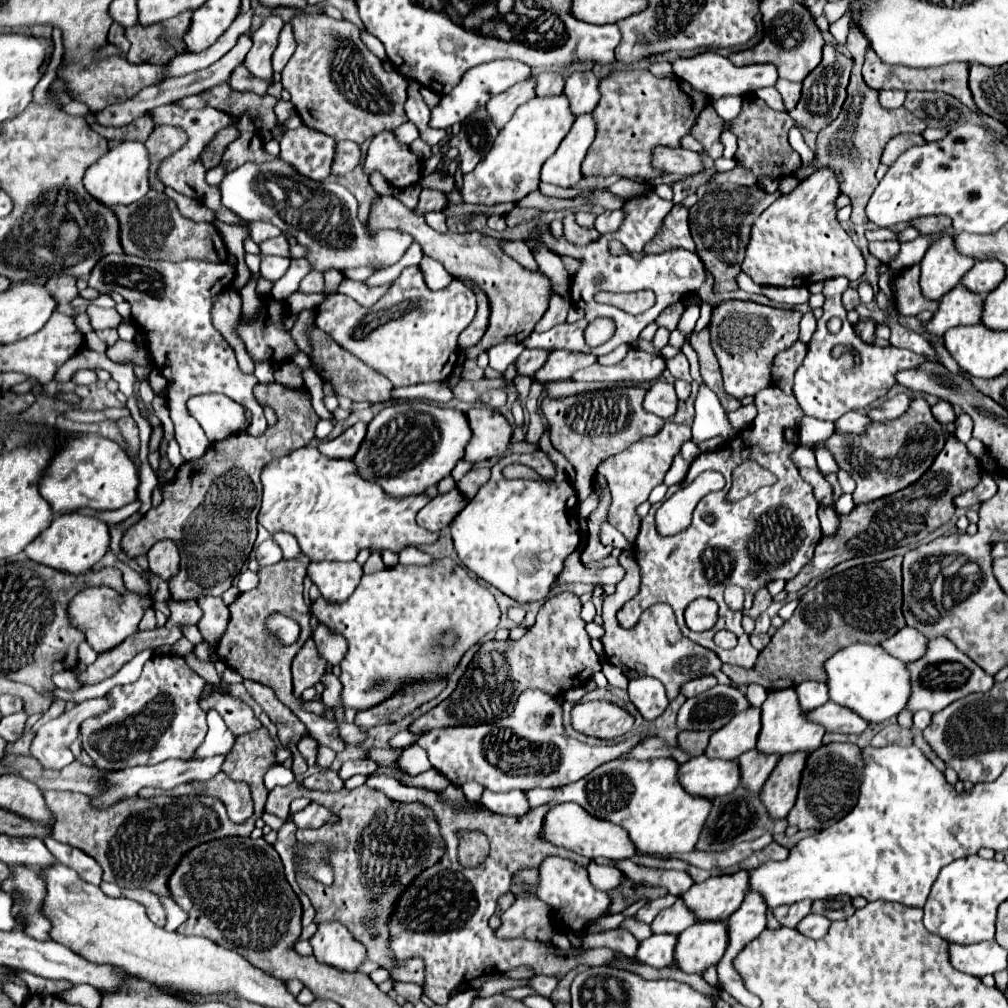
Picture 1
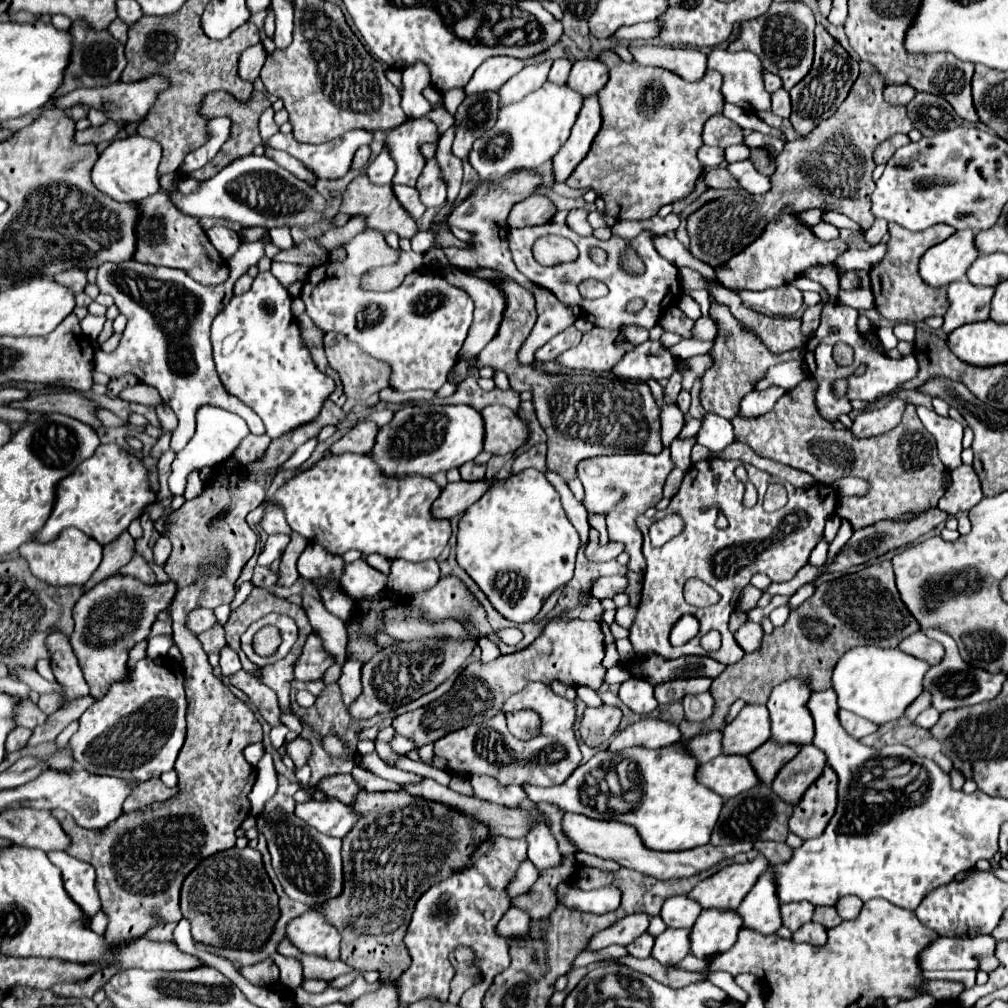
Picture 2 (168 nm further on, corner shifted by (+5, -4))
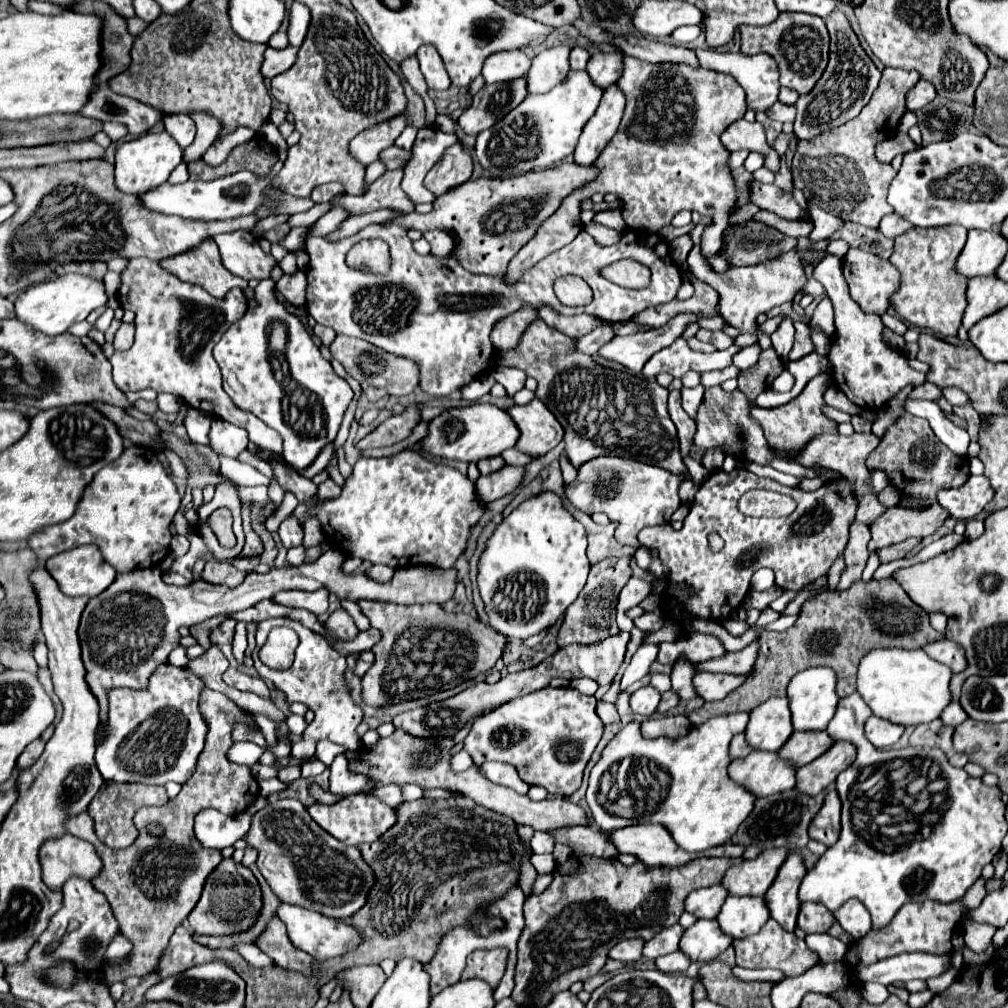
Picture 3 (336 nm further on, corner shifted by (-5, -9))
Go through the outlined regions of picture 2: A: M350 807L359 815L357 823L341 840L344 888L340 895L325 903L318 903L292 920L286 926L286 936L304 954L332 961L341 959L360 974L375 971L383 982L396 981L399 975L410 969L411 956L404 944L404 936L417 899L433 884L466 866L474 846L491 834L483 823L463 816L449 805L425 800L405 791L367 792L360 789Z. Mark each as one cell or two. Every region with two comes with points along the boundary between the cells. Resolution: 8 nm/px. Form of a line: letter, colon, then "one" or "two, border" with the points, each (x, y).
A: two, border (312, 908), (317, 910), (339, 933), (340, 958)

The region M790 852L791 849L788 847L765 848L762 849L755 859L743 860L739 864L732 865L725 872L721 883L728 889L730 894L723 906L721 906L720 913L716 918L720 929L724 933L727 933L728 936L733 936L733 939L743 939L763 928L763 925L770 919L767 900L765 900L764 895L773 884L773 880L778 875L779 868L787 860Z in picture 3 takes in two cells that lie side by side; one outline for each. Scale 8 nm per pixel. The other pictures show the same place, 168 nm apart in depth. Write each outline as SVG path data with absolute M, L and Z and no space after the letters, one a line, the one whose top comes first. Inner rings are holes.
M788 847L762 849L755 859L732 865L721 883L730 895L764 896L790 852Z
M730 894L716 918L720 929L728 936L733 936L733 939L743 939L757 933L769 919L764 896Z

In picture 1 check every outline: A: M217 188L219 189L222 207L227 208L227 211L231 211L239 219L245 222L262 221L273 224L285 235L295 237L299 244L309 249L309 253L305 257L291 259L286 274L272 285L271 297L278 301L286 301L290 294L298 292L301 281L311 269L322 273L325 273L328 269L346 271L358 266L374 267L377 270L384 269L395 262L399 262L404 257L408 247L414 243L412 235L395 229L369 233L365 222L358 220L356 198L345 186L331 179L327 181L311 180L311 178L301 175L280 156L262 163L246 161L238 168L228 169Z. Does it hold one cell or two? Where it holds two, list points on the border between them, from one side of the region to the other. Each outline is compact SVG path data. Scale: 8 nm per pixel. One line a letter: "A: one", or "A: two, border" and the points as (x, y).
A: one

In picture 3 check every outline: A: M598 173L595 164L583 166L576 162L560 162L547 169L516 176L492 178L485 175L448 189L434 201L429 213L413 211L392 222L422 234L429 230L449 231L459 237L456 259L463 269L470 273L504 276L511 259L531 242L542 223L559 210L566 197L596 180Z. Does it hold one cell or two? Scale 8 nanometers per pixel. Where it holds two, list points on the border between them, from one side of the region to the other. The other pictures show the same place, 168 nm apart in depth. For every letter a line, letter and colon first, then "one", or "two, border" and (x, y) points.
A: one

